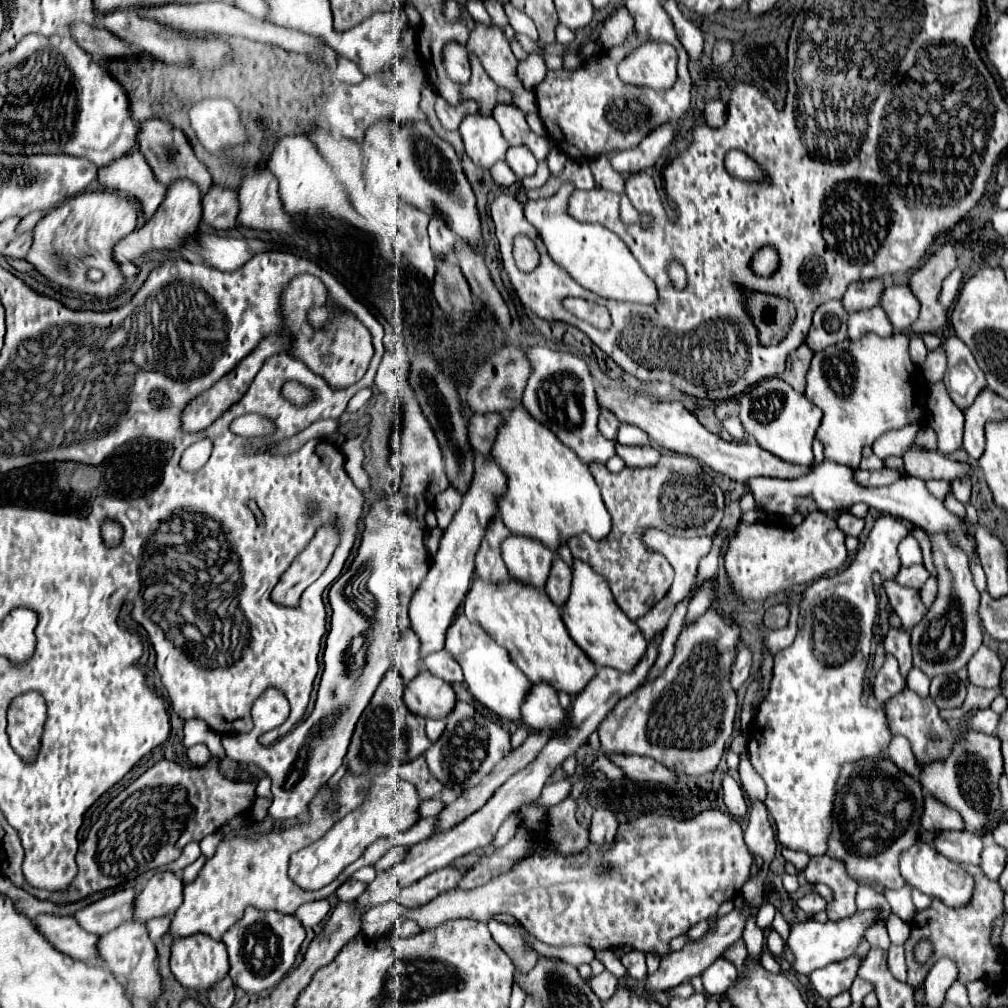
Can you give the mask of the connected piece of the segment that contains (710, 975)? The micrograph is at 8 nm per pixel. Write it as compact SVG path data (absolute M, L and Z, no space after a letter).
M717 959L709 969L705 969L701 973L705 991L711 995L723 995L727 991L727 987L731 987L731 983L735 983L737 979L737 969L731 961L727 959Z

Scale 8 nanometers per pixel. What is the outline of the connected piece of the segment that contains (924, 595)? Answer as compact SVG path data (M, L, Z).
M929 577L927 579L927 583L925 583L925 587L923 587L923 591L921 591L921 599L923 599L923 603L927 605L927 607L931 607L933 605L933 601L935 601L935 579L933 577Z

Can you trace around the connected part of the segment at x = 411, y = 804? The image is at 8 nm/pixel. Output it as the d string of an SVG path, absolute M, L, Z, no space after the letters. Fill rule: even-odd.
M377 775L373 777L373 787L365 799L365 803L345 815L341 821L337 821L319 841L315 841L311 847L305 847L297 851L291 857L289 865L289 877L299 885L299 887L325 887L329 885L349 863L359 859L359 855L365 851L369 843L373 843L379 837L387 835L397 835L407 831L419 821L419 807L421 799L417 797L415 785L409 781L399 779L397 775Z

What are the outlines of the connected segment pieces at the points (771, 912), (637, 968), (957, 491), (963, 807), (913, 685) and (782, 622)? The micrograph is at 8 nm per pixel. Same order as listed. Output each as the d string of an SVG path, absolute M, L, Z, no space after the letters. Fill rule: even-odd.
M765 903L765 905L759 909L759 913L757 913L757 925L759 925L761 929L771 927L773 917L775 917L775 911L777 911L777 907L775 907L773 903Z
M631 951L625 957L621 957L621 961L627 967L627 973L631 979L643 981L647 977L647 963L645 963L645 955L641 951Z
M955 481L955 483L951 483L951 491L957 497L957 501L961 501L961 503L969 501L969 493L971 493L969 481Z
M969 733L953 749L953 753L939 763L923 767L919 781L931 795L957 809L971 831L985 827L999 813L997 781L1003 773L1003 757L999 739L995 735Z
M911 669L911 675L909 675L909 689L911 691L915 691L917 695L921 695L921 697L929 697L929 677L925 677L919 669Z
M775 605L775 607L769 607L765 611L765 617L763 617L763 623L767 629L781 629L787 625L787 619L789 619L789 607L787 605Z

